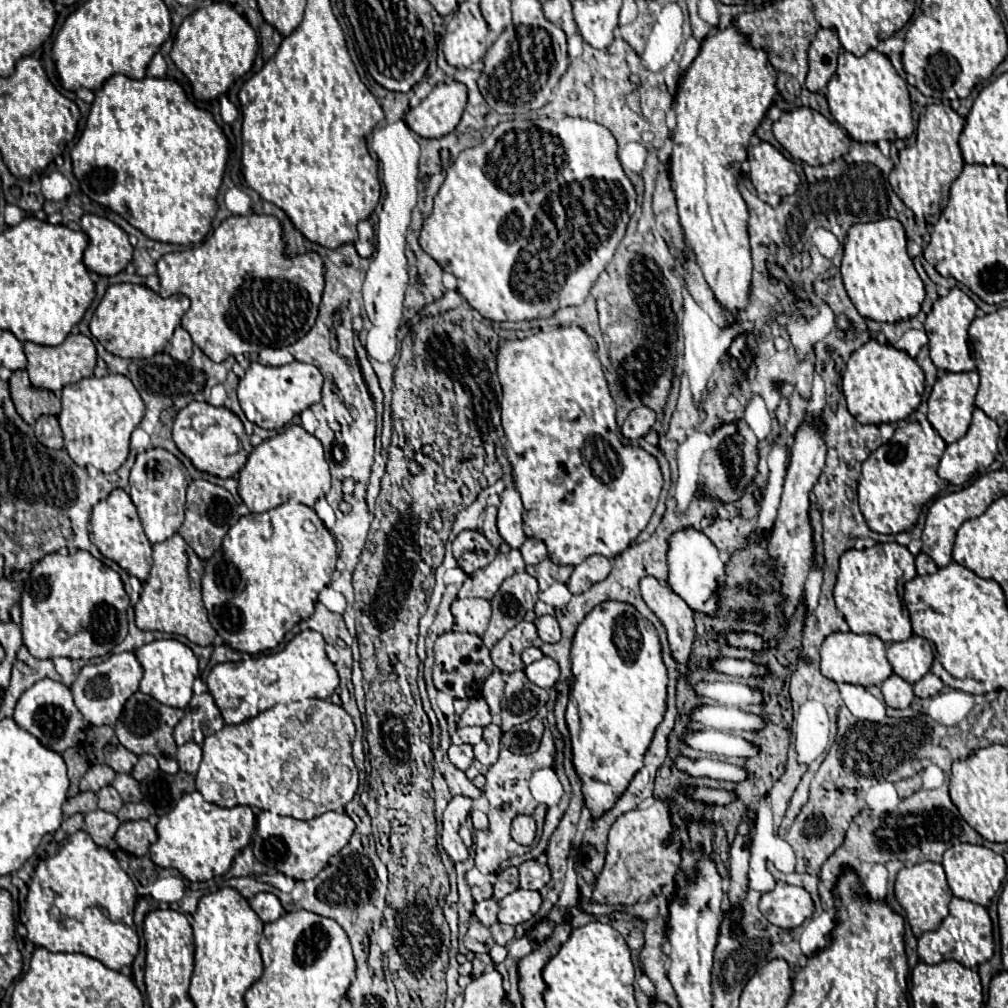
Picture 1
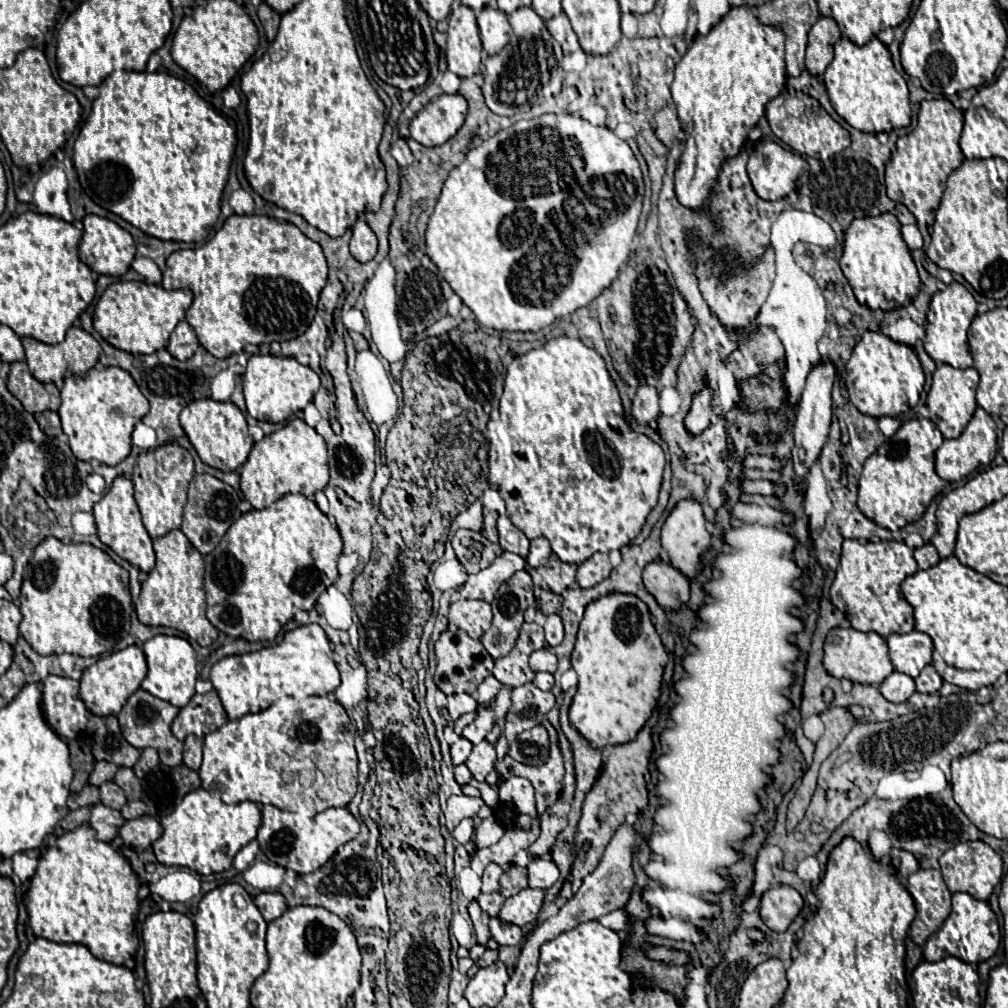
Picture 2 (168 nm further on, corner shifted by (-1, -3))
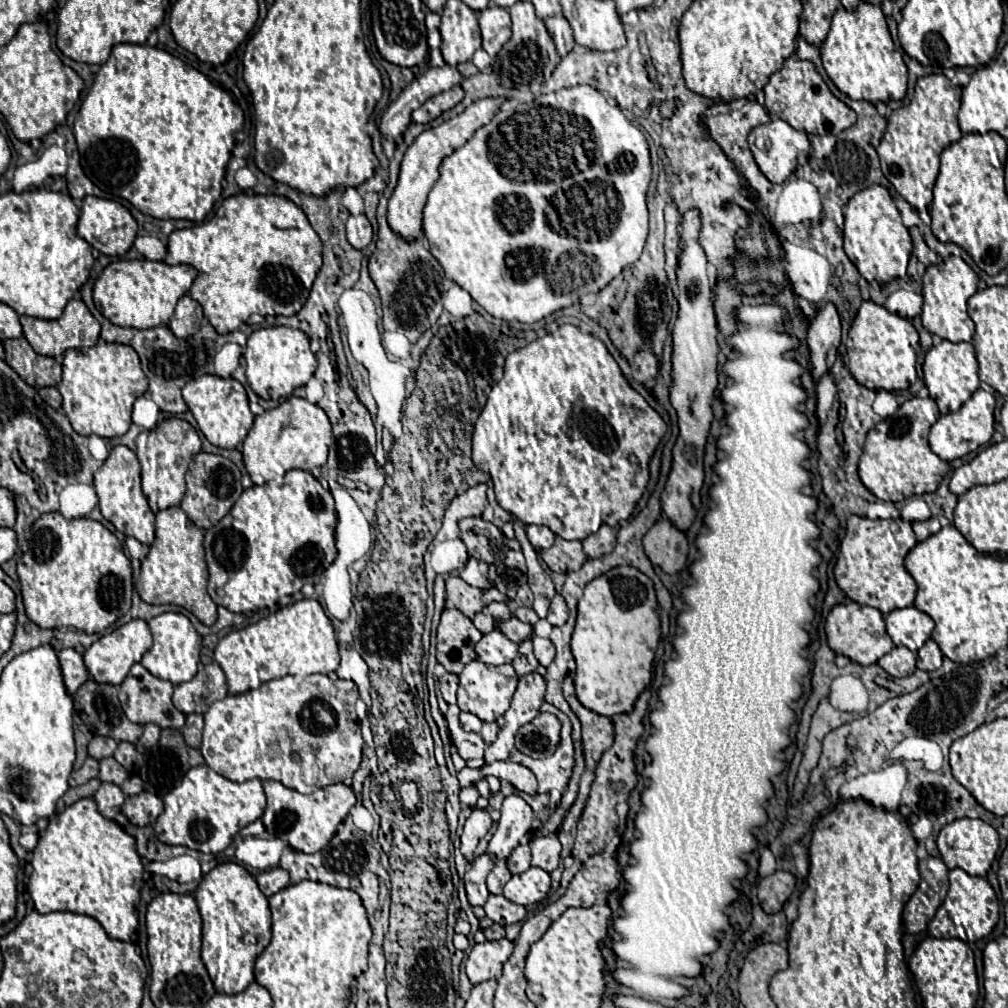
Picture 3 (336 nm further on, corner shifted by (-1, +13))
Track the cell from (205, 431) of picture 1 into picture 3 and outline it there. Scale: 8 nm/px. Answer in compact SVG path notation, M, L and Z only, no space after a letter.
M213 374L195 378L191 382L187 382L183 386L183 398L189 406L189 410L193 412L199 430L205 434L205 438L221 448L237 448L247 432L253 426L253 412L249 410L249 400L247 400L247 392L245 388L235 380L235 378L219 378Z

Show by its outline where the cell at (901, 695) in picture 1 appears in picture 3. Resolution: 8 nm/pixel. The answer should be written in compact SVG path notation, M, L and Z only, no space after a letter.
M895 646L877 664L887 674L891 674L895 678L903 678L903 676L909 676L911 672L915 672L915 662L917 662L917 654L915 652L911 652L909 648L903 648L903 646Z

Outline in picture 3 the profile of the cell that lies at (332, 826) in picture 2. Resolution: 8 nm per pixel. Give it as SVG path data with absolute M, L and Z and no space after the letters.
M265 780L263 788L267 794L267 808L261 820L267 832L285 840L291 848L307 854L319 852L323 846L327 846L337 832L337 824L341 824L349 810L355 806L355 794L351 786L341 782L331 784L327 788L319 788L311 794L299 794L277 780Z

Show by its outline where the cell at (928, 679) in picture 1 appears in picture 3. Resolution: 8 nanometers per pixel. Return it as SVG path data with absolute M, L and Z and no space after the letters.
M929 638L921 648L919 648L919 658L917 658L917 668L921 670L937 670L943 662L943 652L937 646L933 638Z

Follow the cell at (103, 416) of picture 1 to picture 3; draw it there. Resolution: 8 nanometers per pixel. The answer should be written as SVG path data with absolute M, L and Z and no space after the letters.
M99 342L91 346L87 352L81 350L67 350L63 360L63 378L57 384L61 396L63 396L63 412L67 414L71 426L75 432L83 436L97 434L101 438L113 438L123 436L131 426L131 408L135 398L139 398L147 390L147 376L141 370L141 362L137 352L127 344L109 344Z

